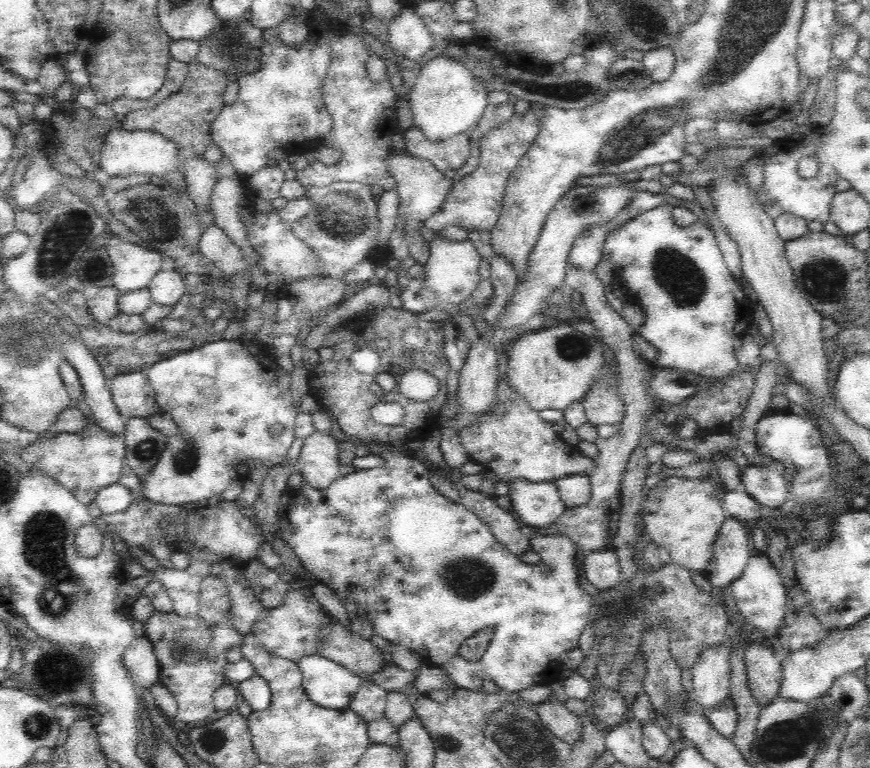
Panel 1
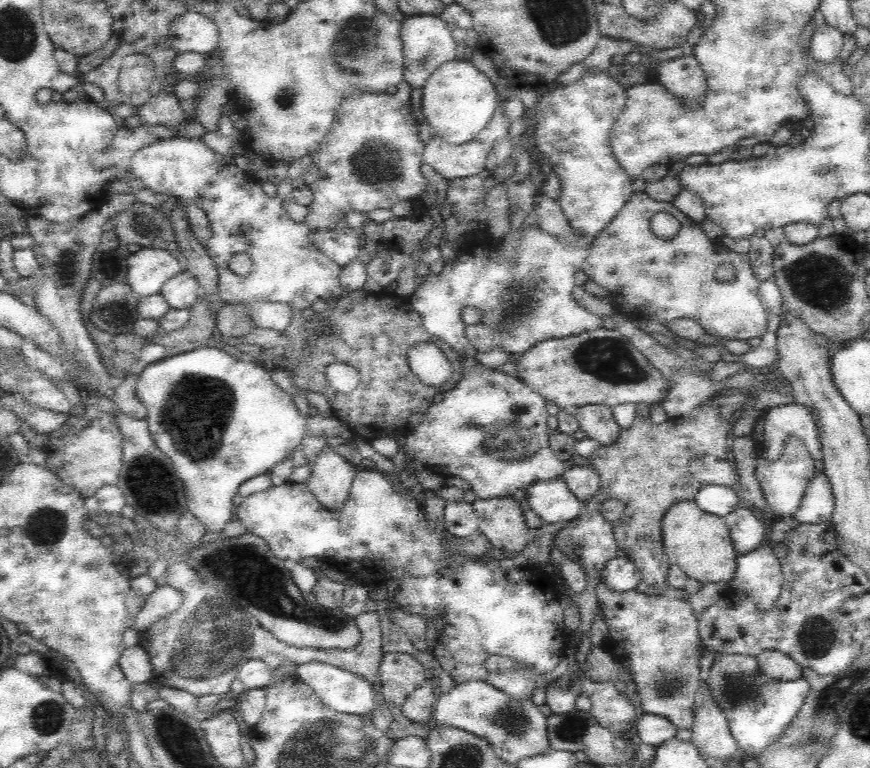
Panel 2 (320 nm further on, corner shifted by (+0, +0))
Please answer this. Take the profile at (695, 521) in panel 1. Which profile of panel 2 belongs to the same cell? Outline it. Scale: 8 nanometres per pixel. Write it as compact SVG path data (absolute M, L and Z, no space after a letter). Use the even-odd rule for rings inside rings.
M695 499L682 500L668 508L661 527L664 552L670 565L678 565L686 576L702 584L732 580L739 554L734 551L729 528L722 517L701 510Z

